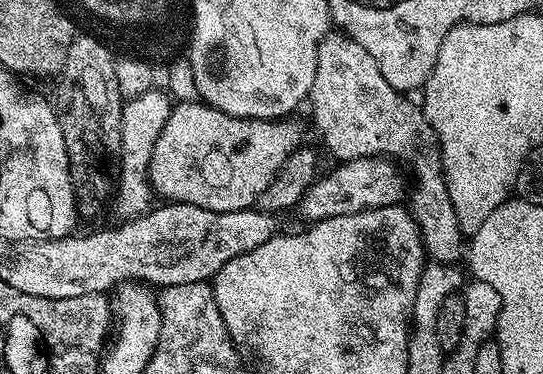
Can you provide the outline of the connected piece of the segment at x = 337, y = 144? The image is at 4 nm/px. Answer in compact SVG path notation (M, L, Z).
M331 31L323 39L323 43L319 43L315 83L309 92L307 105L313 108L313 121L321 132L322 143L337 156L338 162L354 161L360 157L388 157L413 165L413 194L407 200L407 208L421 228L421 242L425 245L426 254L434 262L453 263L458 260L456 257L460 253L462 256L463 234L459 219L455 219L451 195L447 195L447 183L441 167L441 144L437 142L435 131L426 119L422 106L412 105L405 97L408 96L402 90L391 87L391 83L383 79L383 71L379 63L371 59L370 53L364 47L359 47L359 43L355 43L355 39L351 39L346 33Z

